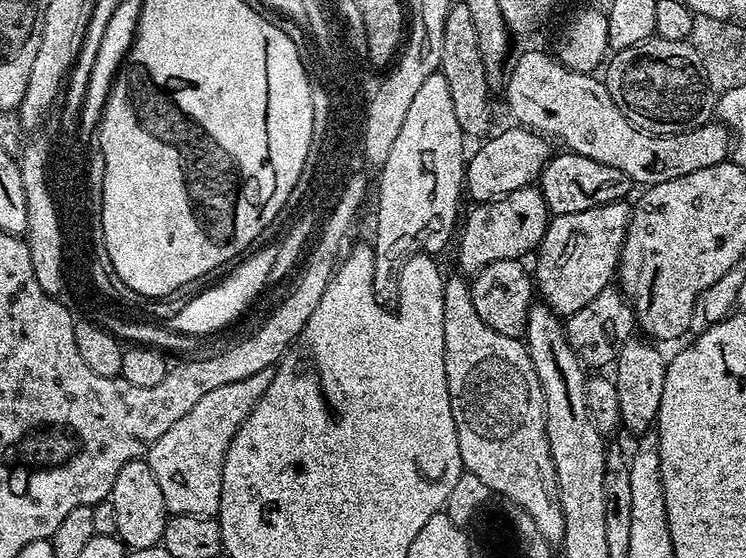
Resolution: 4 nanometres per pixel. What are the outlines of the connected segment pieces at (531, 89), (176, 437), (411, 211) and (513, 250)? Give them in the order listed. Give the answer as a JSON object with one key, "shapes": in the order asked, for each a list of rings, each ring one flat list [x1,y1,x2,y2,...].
{"shapes":[[[524,52,515,60,516,57,511,61,506,83,502,88,508,112,516,119,513,121,521,128,530,128,541,136,551,138,557,145,564,144,560,146,569,152,577,152,586,158,594,158,594,162,602,162,606,166,614,166,614,170,622,170,622,174,631,178,633,185,651,186,658,182,670,182,670,178,682,178,682,174,694,174,694,170,723,164,729,159,730,133,719,122,687,128,685,132,655,136,653,132,635,128,628,121,626,114,622,114,622,110,618,110,618,106,610,98,603,79,587,72,572,72,555,55,547,56,544,52]],[[273,369,258,370,250,378,238,382,226,382,210,394,202,394,183,418,178,418,158,442,154,442,146,453,150,470,158,478,162,498,169,513,194,514,195,516,215,517,220,511,222,498,222,466,226,462,226,450,242,422,254,410,254,406,266,394,272,381]],[[438,70,415,92,402,130,392,137,383,153,385,164,378,175,380,189,376,192,374,268,377,273,410,256,437,254,447,246,451,236,453,239,458,226,456,210,464,192,464,143,466,137,454,115,450,86]],[[529,186,522,190,514,190,510,194,500,196,496,200,489,200,486,204,476,204,473,212,468,217,463,217,458,228,458,240,460,245,456,248,456,264,461,268,461,273,475,274,481,268,485,268,490,262,502,262,503,260,520,260,524,255,535,253,540,247,542,238,548,229,550,213,546,202,542,198,539,187]]]}

